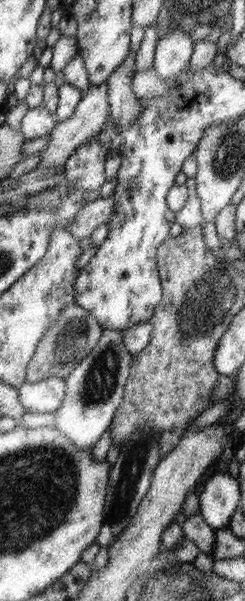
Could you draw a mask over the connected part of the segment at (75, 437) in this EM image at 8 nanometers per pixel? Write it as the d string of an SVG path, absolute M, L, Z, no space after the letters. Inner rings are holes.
M104 329L100 341L88 357L65 379L65 398L55 414L53 427L81 450L92 450L103 433L112 427L122 402L122 389L132 373L132 357L125 346L123 330Z

